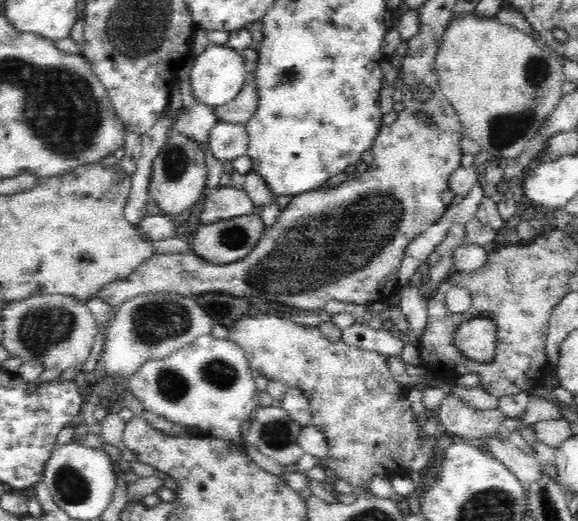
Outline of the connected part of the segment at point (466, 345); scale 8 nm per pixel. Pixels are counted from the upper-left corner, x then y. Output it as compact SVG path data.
M487 317L463 321L455 329L454 345L461 354L477 362L489 362L495 356L497 323Z

